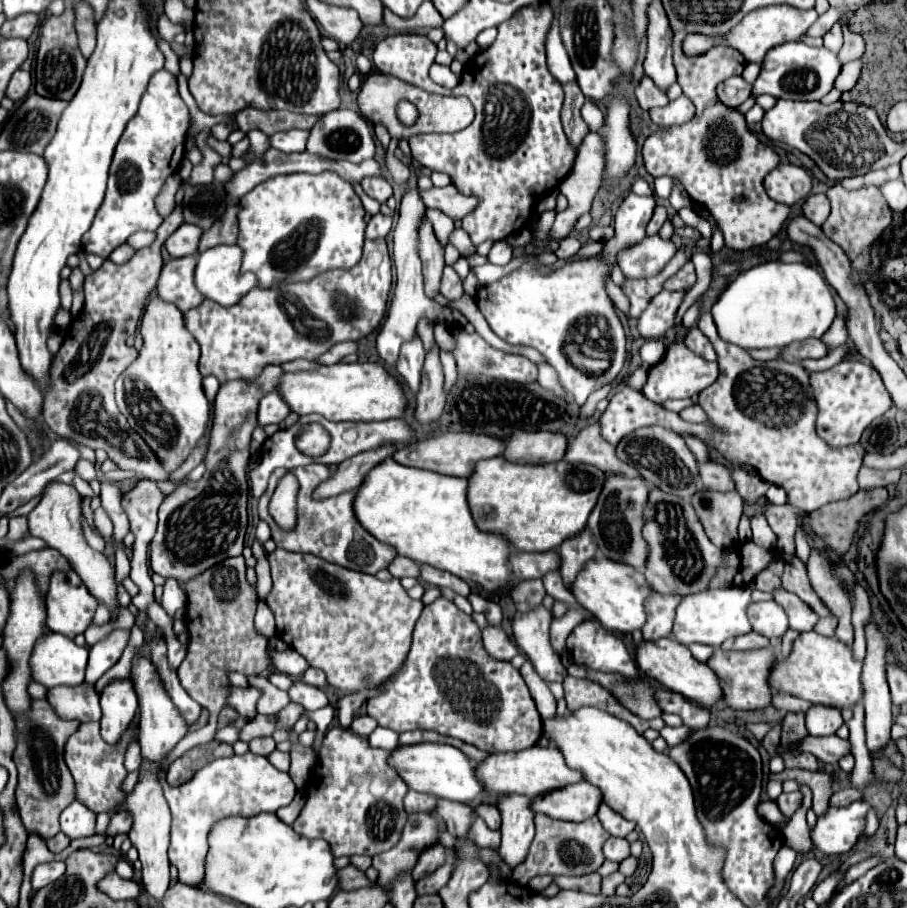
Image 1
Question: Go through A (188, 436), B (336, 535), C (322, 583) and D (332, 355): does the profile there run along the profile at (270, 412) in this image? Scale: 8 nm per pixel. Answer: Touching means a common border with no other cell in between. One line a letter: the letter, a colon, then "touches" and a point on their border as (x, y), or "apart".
A: apart
B: apart
C: apart
D: apart

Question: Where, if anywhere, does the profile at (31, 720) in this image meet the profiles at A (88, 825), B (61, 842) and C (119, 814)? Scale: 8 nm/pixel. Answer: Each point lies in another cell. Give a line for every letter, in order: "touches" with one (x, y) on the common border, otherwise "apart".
A: touches (67, 806)
B: touches (53, 836)
C: touches (66, 763)

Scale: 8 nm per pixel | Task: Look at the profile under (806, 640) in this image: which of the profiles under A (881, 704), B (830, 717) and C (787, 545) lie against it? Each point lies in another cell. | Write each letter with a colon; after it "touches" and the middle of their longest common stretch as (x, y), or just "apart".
A: touches (861, 682)
B: touches (827, 706)
C: apart

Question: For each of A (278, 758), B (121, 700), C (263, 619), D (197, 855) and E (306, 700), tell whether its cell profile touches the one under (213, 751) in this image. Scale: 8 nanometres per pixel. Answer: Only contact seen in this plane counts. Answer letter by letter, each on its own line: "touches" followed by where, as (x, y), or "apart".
A: apart
B: apart
C: apart
D: touches (195, 772)
E: apart

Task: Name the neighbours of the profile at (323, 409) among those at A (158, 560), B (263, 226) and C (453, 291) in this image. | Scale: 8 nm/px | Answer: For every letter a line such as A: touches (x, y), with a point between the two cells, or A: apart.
A: touches (278, 380)
B: apart
C: apart

